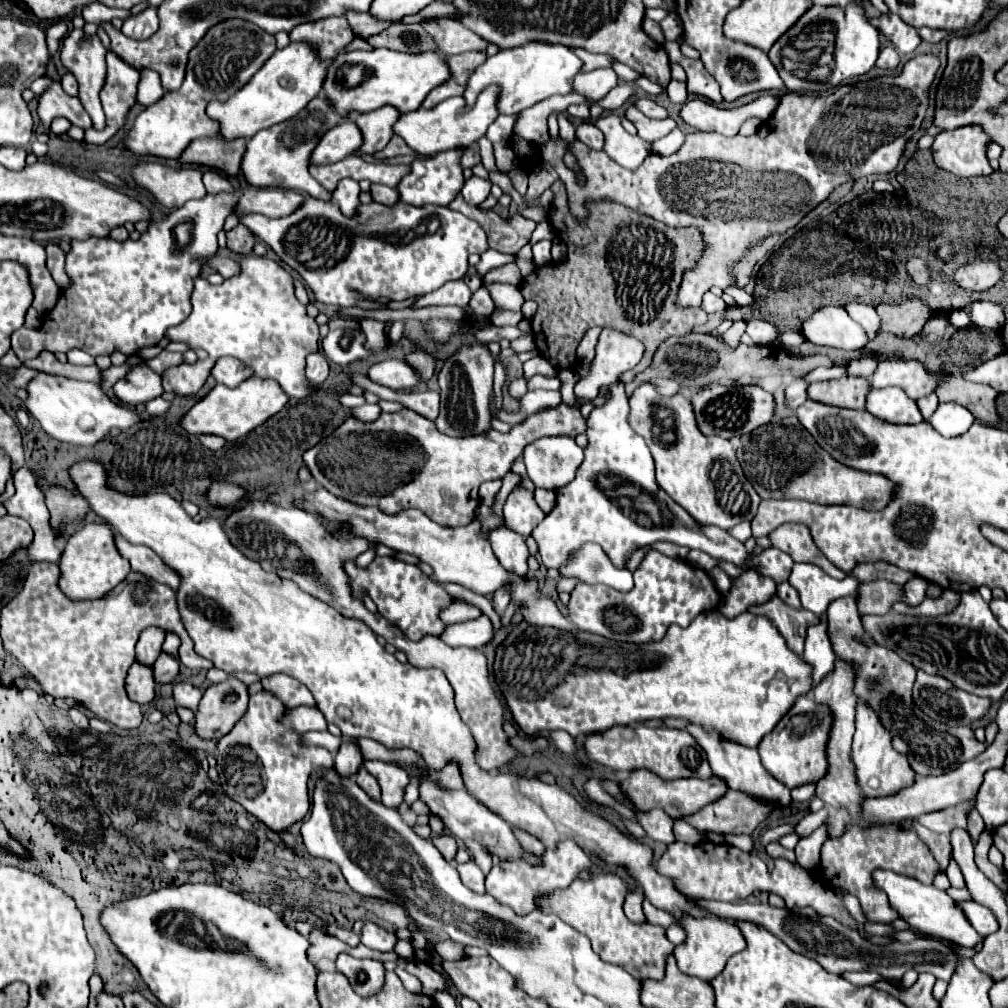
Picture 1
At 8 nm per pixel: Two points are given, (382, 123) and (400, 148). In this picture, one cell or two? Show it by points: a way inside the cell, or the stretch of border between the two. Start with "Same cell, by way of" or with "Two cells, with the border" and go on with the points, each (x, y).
Two cells, with the border (374, 155), (376, 154), (376, 152), (381, 152), (395, 135)

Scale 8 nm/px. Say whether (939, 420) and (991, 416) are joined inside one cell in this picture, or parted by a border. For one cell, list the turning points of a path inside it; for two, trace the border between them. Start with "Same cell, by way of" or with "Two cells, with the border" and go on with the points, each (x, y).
Two cells, with the border (939, 403), (956, 402), (956, 404), (961, 404), (974, 414), (976, 421)

